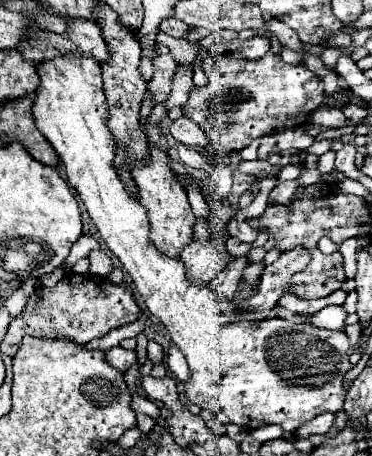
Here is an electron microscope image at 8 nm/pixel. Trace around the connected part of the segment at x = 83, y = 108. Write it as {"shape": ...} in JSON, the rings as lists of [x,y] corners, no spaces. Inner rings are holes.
{"shape":[[[62,56],[38,66],[40,72],[40,88],[34,98],[34,120],[36,128],[46,136],[46,140],[54,146],[60,160],[64,162],[64,170],[68,182],[80,194],[92,222],[96,224],[102,240],[108,244],[114,256],[122,262],[138,292],[142,294],[146,308],[162,320],[168,328],[174,344],[186,356],[192,378],[186,382],[186,396],[190,404],[198,404],[202,410],[210,410],[212,414],[226,416],[232,424],[242,428],[260,428],[266,424],[278,424],[286,432],[296,432],[304,422],[316,418],[322,412],[338,412],[342,410],[346,390],[344,376],[352,368],[348,360],[350,340],[346,332],[326,330],[312,324],[294,324],[284,318],[266,318],[266,320],[250,320],[244,318],[240,322],[230,322],[236,316],[236,308],[232,302],[220,300],[210,286],[206,284],[190,284],[188,268],[180,258],[170,258],[160,252],[150,236],[150,220],[142,202],[126,190],[118,170],[112,166],[116,156],[114,136],[108,128],[108,102],[102,86],[102,70],[94,58],[80,56]]]}

